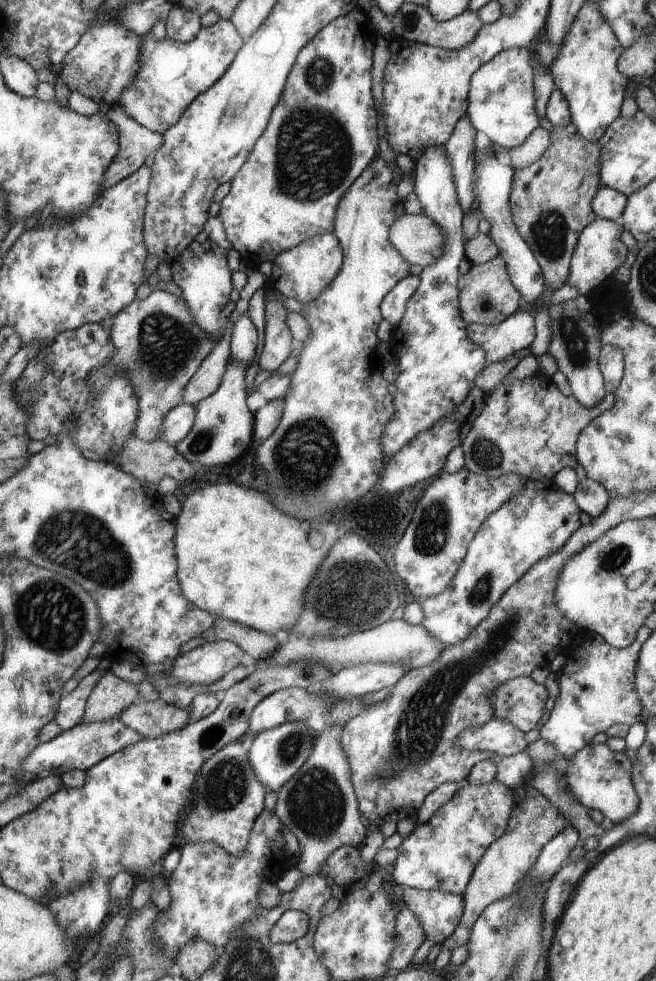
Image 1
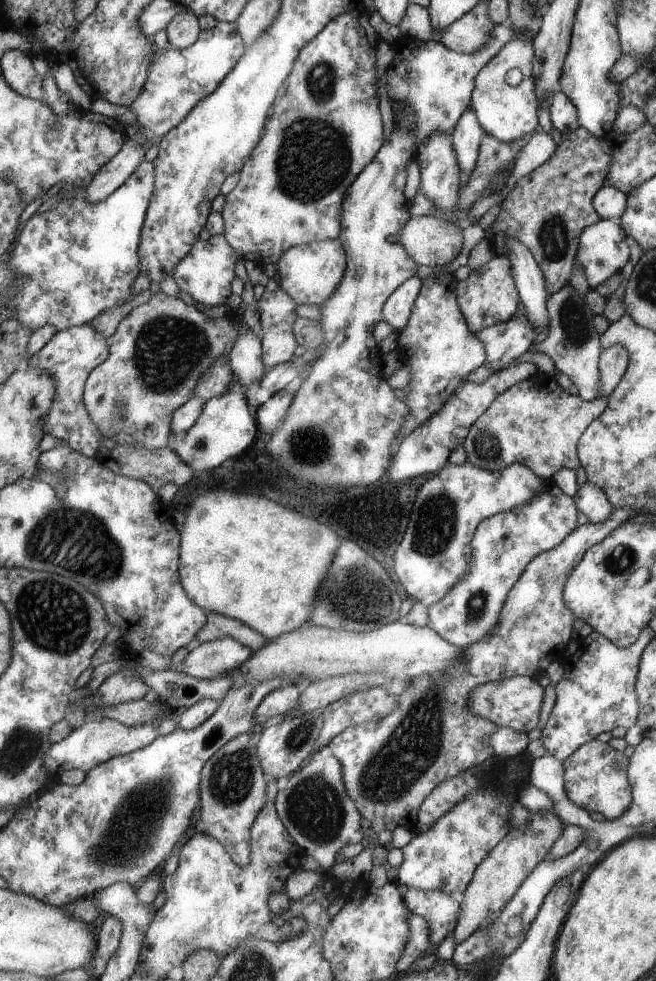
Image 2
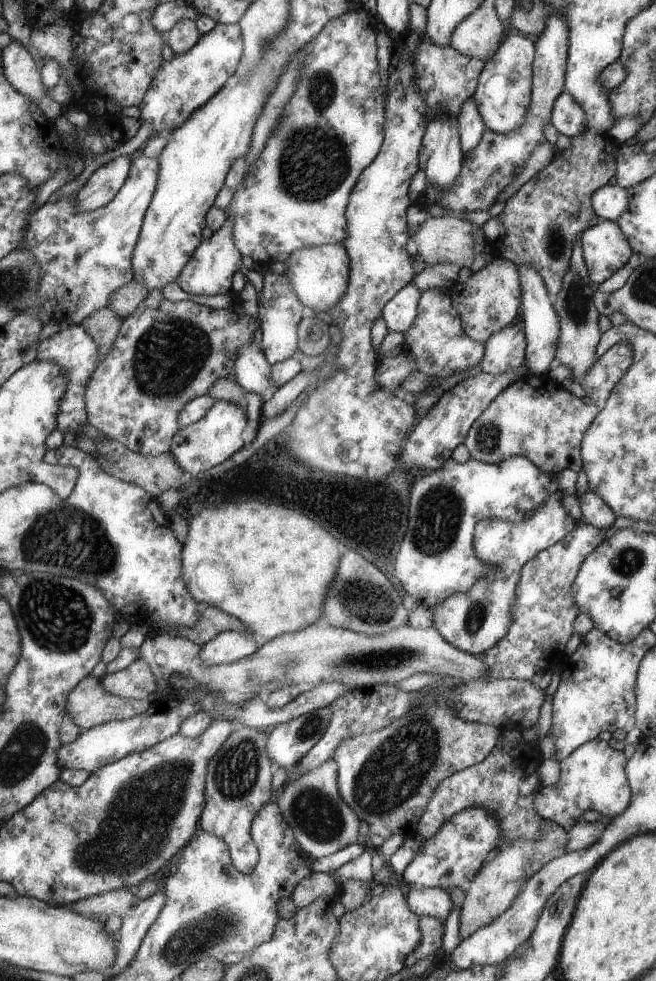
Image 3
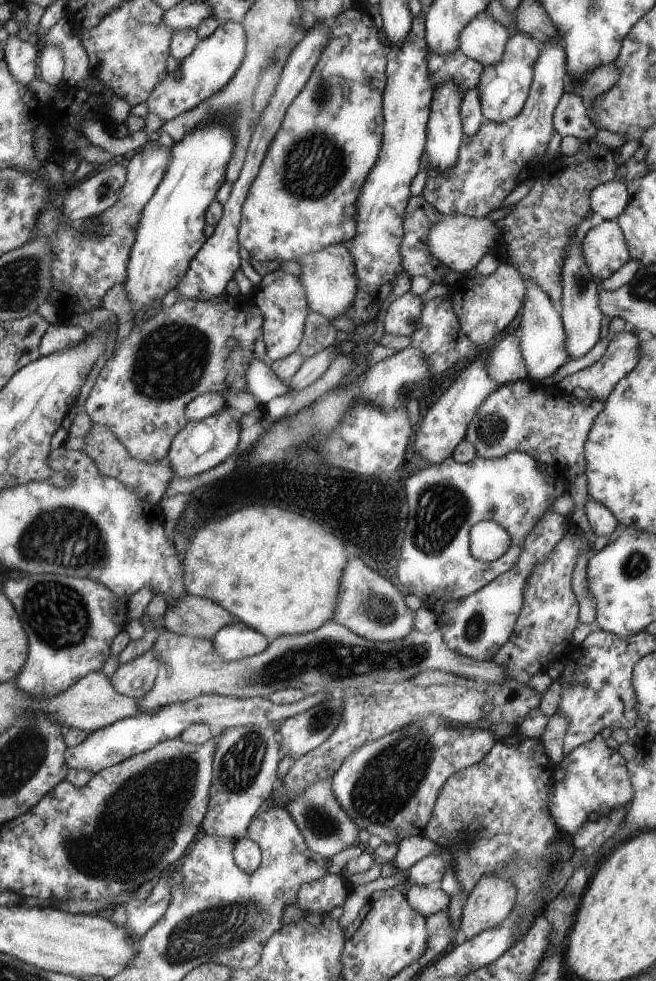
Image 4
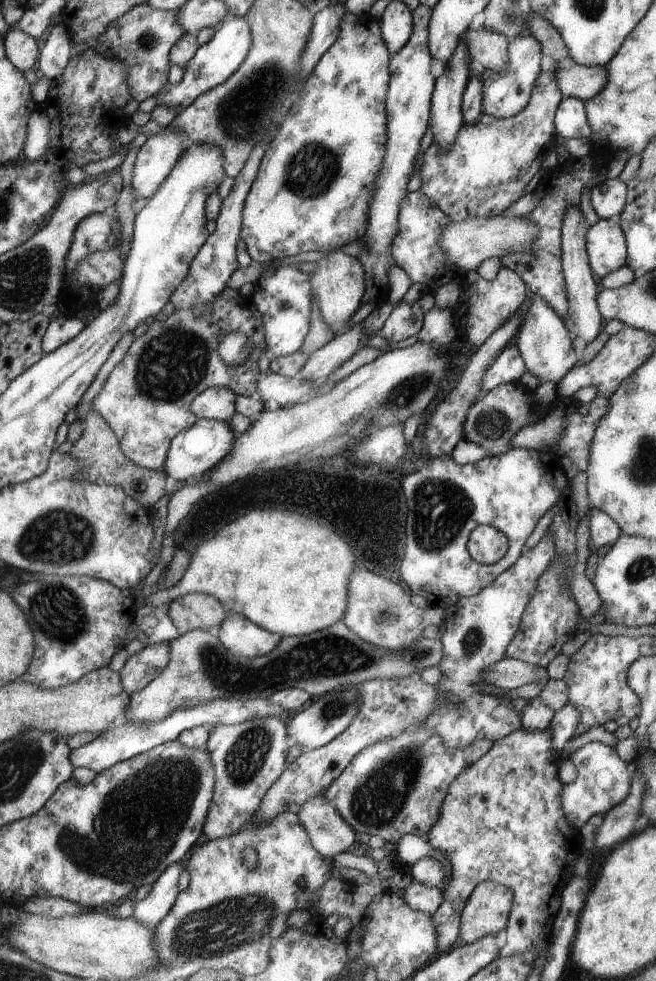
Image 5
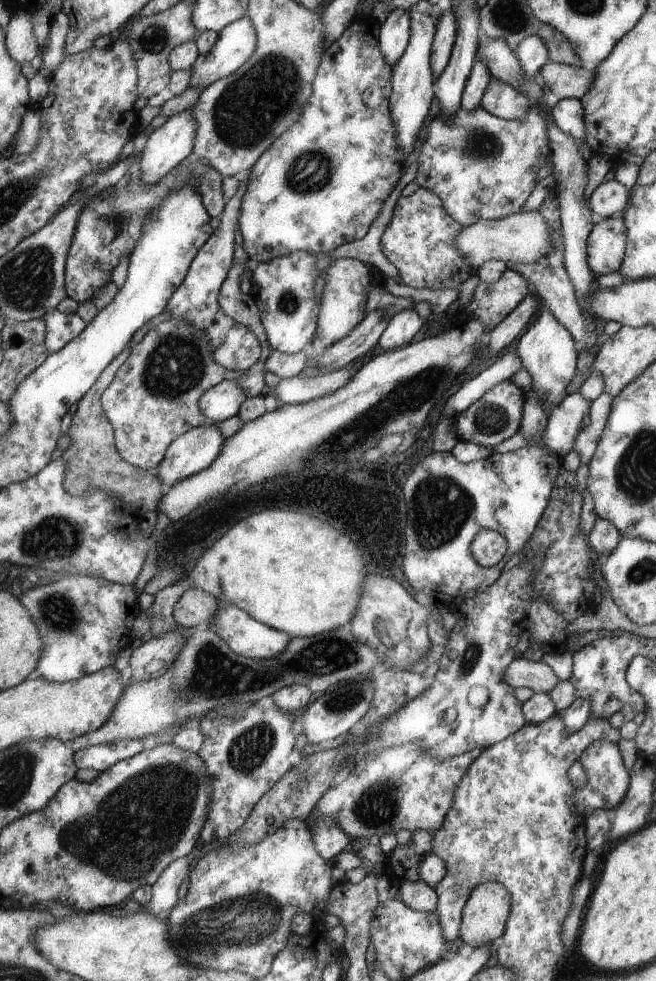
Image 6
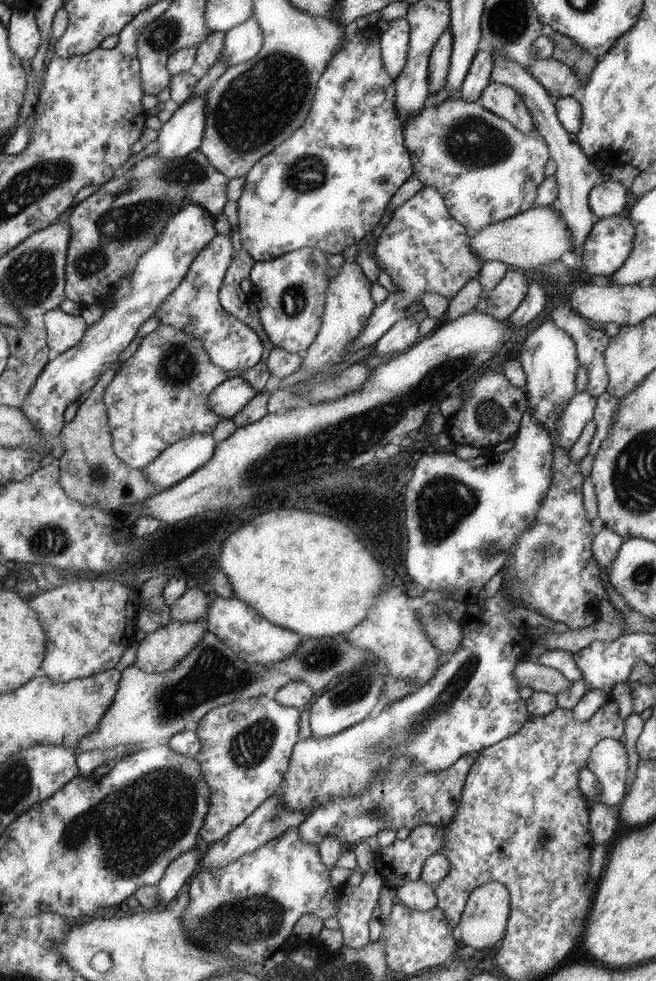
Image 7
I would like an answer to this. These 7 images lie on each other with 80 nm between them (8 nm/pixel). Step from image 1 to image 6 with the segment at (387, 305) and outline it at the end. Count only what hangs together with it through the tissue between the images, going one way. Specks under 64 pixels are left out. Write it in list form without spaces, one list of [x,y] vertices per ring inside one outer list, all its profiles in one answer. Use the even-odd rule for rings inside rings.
[[[404,309],[403,312],[395,314],[388,323],[386,330],[378,339],[377,346],[384,352],[390,352],[410,345],[410,340],[416,333],[427,324],[415,310]]]

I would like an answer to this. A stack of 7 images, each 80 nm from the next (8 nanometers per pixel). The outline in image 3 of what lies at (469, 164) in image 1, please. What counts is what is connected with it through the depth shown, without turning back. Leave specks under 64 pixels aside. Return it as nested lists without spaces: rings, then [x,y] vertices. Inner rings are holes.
[[[474,96],[467,102],[464,102],[464,106],[457,117],[464,154],[471,153],[471,150],[475,149],[475,146],[479,144],[487,129],[486,123],[480,116],[478,105],[473,98]]]

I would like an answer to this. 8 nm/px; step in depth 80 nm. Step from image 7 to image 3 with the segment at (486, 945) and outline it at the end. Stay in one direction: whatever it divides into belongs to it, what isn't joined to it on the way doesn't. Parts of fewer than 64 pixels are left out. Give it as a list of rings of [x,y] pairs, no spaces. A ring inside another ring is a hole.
[[[545,819],[543,833],[536,841],[519,840],[504,843],[495,856],[486,861],[467,886],[464,901],[459,914],[460,936],[471,937],[478,929],[491,925],[511,908],[514,898],[519,896],[527,880],[551,860],[567,852],[569,836],[563,827]]]

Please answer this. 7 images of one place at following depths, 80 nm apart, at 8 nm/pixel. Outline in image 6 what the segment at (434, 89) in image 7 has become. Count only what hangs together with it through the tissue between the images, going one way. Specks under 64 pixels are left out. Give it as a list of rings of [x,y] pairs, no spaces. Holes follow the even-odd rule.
[[[451,7],[443,12],[435,34],[434,52],[432,53],[431,63],[436,78],[443,74],[444,69],[451,62],[451,53],[454,52],[454,44],[458,30],[459,23]]]

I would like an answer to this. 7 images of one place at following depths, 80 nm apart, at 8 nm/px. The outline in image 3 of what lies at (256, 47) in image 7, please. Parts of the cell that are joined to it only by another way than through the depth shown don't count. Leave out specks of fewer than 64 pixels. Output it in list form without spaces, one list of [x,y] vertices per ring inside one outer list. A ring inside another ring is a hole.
[[[218,24],[184,54],[174,54],[170,62],[161,64],[154,76],[146,96],[139,104],[142,110],[140,119],[149,120],[157,132],[166,132],[178,128],[195,110],[210,101],[239,72],[238,66],[245,51],[242,27],[236,24]]]

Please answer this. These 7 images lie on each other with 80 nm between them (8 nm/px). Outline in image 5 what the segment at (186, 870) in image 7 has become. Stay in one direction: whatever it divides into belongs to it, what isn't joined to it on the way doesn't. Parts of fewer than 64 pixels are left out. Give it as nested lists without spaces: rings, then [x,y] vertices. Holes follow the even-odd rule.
[[[175,862],[158,880],[151,885],[148,896],[141,901],[135,901],[134,918],[145,925],[158,925],[176,902],[178,877],[184,872],[185,866]]]

